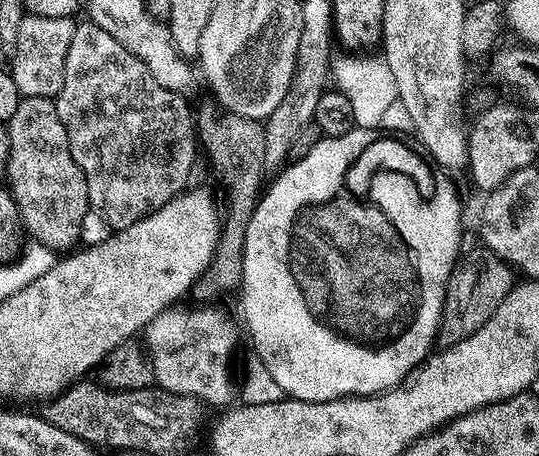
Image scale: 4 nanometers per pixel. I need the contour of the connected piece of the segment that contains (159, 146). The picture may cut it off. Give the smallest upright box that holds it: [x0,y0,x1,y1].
[54,21,198,231]

